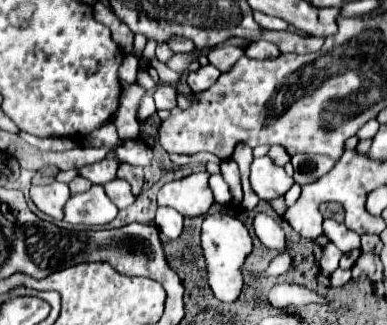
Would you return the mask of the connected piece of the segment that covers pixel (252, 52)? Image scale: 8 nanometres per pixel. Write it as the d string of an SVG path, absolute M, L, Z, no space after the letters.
M255 41L245 49L245 55L251 59L271 59L271 57L279 57L281 51L277 49L277 45L269 41Z

